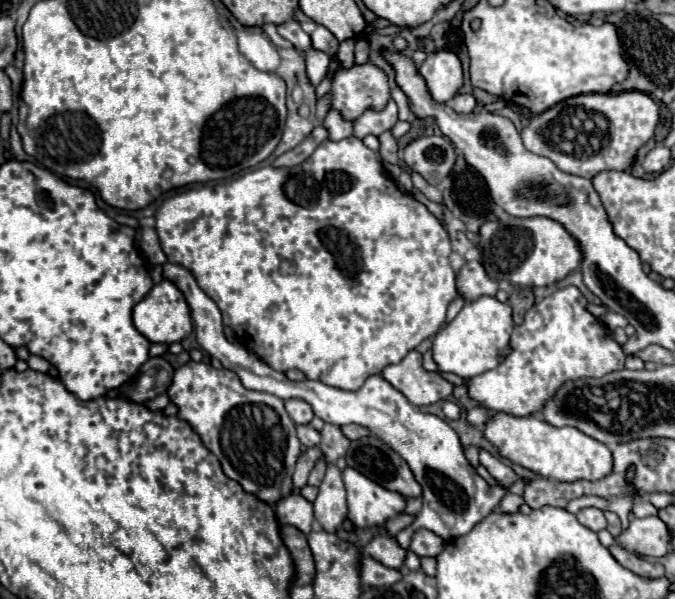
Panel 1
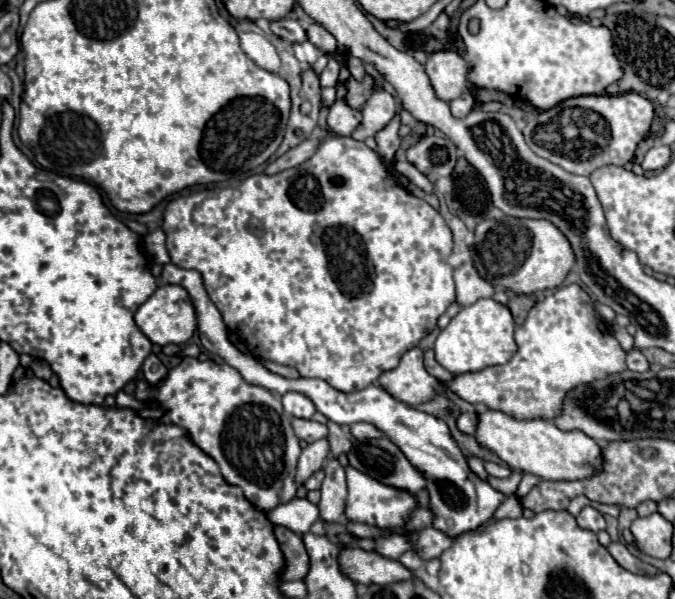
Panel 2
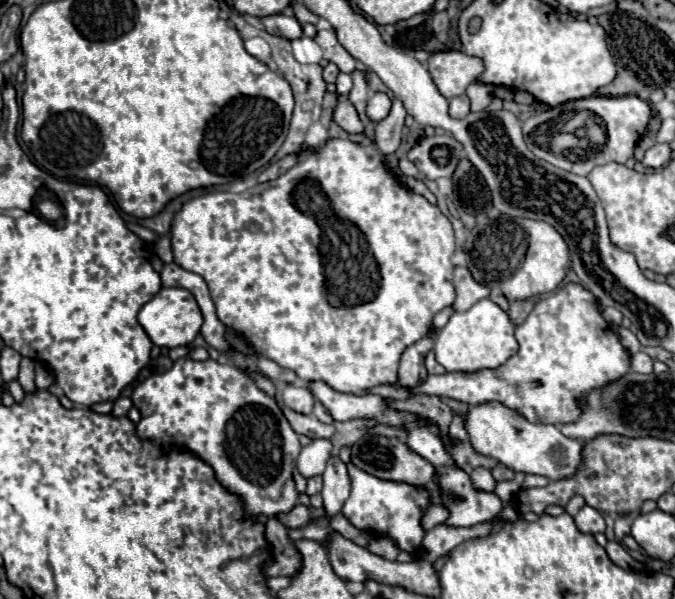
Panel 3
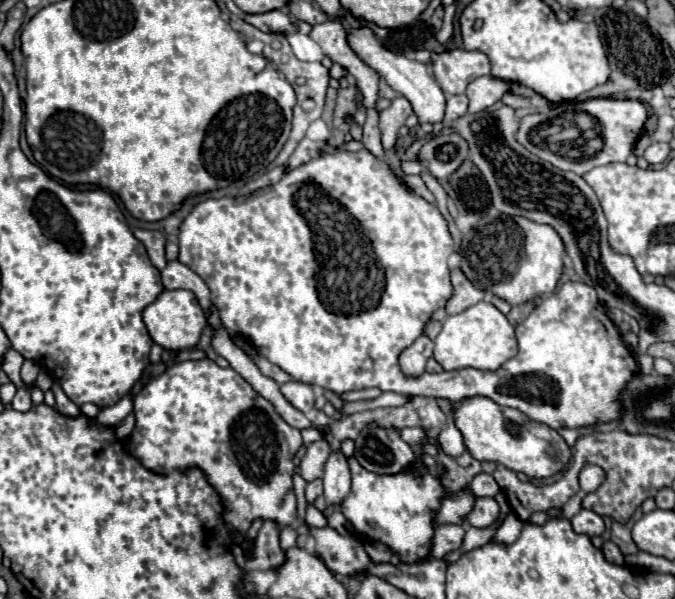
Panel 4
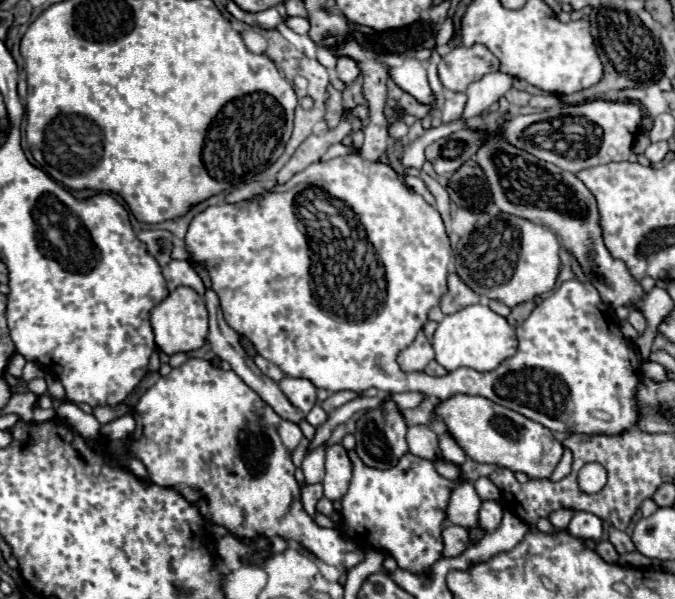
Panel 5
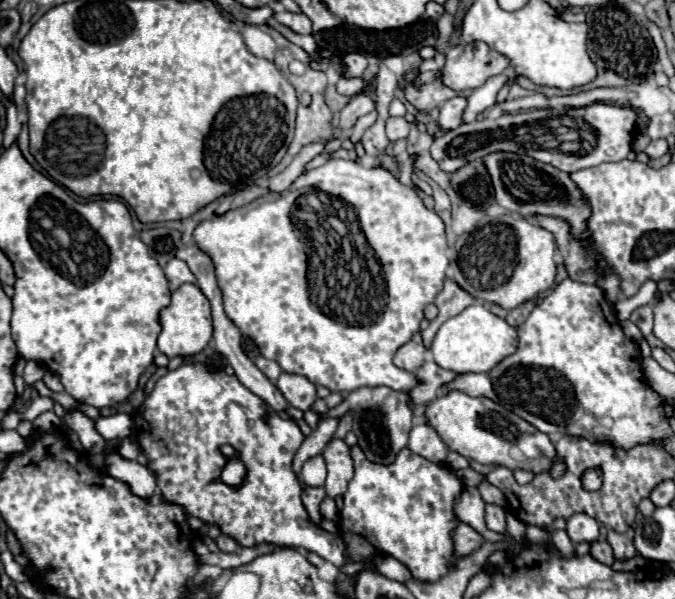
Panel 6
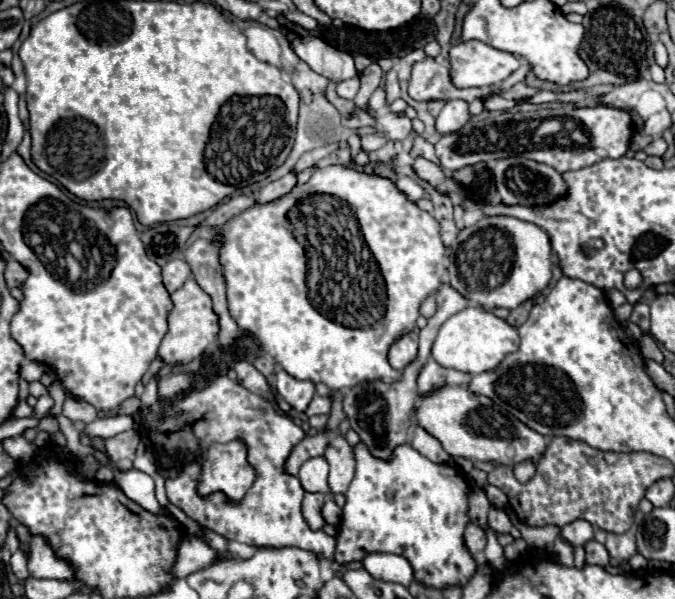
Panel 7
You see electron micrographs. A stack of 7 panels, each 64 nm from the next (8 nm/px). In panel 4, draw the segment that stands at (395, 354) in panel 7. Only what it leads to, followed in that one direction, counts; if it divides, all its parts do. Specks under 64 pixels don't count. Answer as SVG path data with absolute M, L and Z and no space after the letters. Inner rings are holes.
M424 334L412 346L408 346L400 354L400 370L404 372L404 376L414 376L414 378L422 376L426 360L432 356L432 350L434 342Z

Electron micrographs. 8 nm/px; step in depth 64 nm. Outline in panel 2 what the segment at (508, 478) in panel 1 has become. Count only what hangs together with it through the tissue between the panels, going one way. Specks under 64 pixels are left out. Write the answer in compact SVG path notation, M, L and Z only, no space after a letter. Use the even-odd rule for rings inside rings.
M484 462L484 468L490 476L496 476L496 478L508 478L512 474L512 470L508 466L502 466L502 464L496 464L496 462Z

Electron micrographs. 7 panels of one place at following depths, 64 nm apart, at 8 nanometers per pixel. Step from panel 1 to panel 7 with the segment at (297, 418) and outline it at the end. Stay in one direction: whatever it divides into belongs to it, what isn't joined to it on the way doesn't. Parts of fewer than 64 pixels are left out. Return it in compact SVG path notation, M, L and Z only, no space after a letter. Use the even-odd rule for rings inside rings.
M284 370L276 372L276 390L278 394L298 412L304 412L314 396L314 384L308 380L296 380Z

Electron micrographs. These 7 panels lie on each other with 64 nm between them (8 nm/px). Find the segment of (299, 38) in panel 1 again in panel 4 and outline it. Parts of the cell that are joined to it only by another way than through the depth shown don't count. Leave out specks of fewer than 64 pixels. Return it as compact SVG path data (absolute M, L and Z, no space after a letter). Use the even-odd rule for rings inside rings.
M280 10L246 16L244 20L254 24L256 28L260 28L262 32L278 32L278 34L292 34L292 32L296 32L296 22L290 16L282 14Z

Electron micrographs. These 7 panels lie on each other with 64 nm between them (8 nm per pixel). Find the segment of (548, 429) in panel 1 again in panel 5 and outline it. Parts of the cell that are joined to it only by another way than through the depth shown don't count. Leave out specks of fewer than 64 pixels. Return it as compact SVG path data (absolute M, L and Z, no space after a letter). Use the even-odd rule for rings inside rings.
M452 396L450 400L438 404L434 414L446 422L448 432L476 462L504 466L512 472L524 472L528 478L550 478L564 454L562 442L558 442L548 428L510 408L494 404L484 396Z

